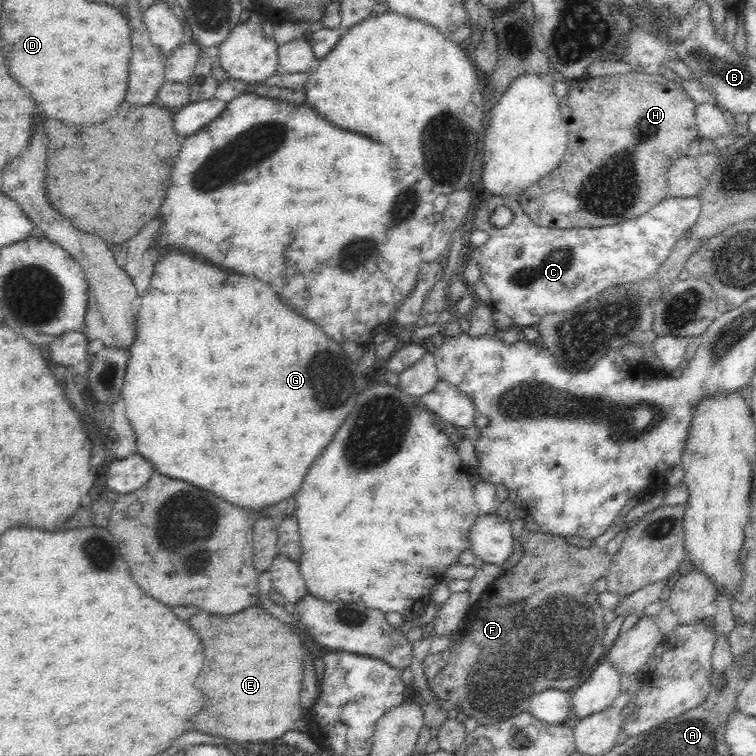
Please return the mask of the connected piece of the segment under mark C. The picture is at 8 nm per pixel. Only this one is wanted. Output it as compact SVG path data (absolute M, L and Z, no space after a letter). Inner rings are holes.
M486 196L475 202L469 220L474 228L488 232L488 241L482 246L470 245L472 262L481 267L481 278L489 288L489 304L492 311L504 312L513 320L518 329L536 326L544 315L572 310L590 298L594 298L609 286L633 283L651 277L666 258L670 258L672 248L682 234L691 227L700 214L699 196L674 198L667 196L662 202L651 208L646 214L630 218L610 226L570 227L557 229L534 224L522 210L518 200L510 196ZM498 206L512 209L512 222L498 228L490 222L490 213Z

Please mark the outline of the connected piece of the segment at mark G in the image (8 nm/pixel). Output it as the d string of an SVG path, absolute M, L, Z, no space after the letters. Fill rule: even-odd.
M160 252L158 261L154 264L153 274L142 298L140 309L136 315L136 340L128 348L130 360L126 366L127 370L121 390L121 398L126 408L126 416L130 424L134 426L136 432L137 452L140 453L151 465L155 472L186 480L202 490L208 490L222 500L240 506L240 508L250 508L262 510L266 506L272 506L280 500L290 498L292 494L298 492L310 464L316 460L316 456L332 442L334 434L346 420L346 416L352 412L356 398L360 390L366 389L364 378L358 372L358 364L350 362L346 358L340 343L332 340L323 330L312 320L302 318L294 310L290 310L280 298L260 282L258 278L252 276L236 276L228 270L220 270L200 258L194 256L184 256L183 252ZM240 344L262 344L262 348L240 348Z

